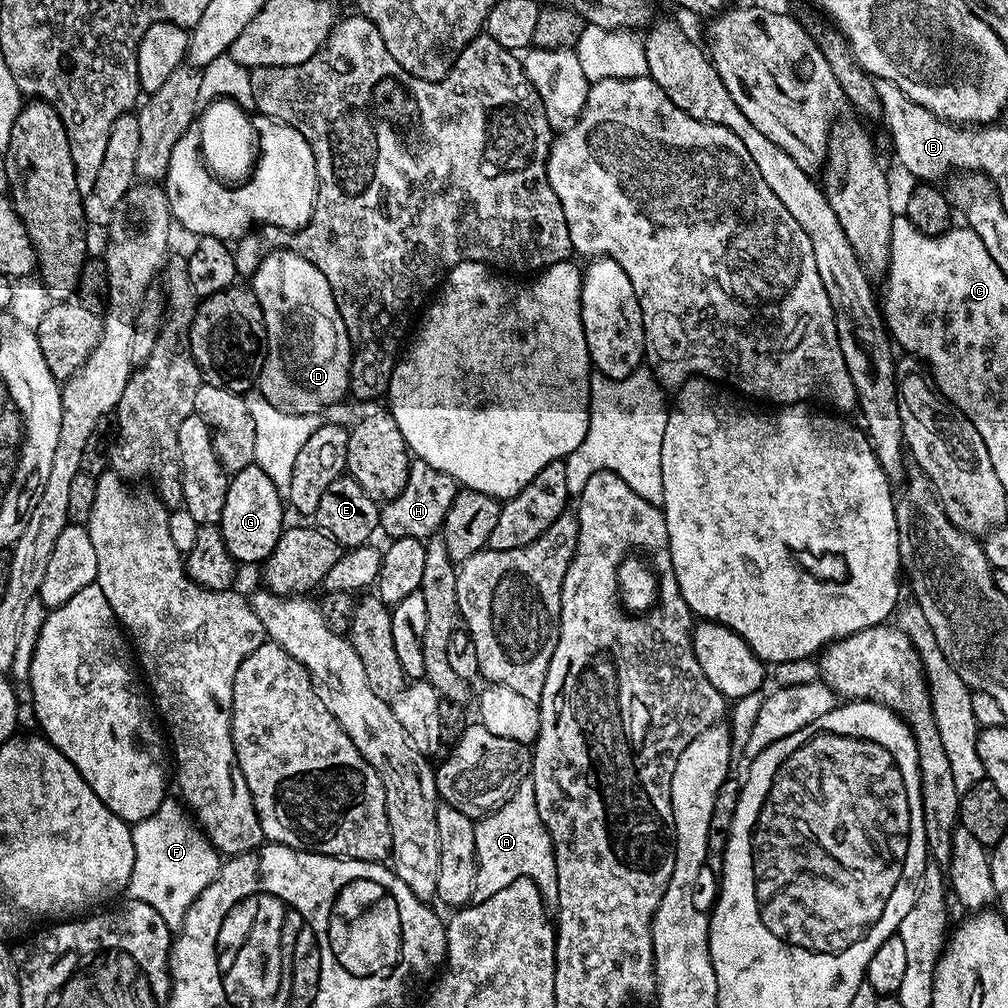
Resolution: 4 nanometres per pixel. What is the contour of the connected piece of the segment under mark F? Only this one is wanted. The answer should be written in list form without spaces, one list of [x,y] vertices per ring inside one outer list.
[[[165,798],[158,810],[150,814],[150,818],[131,825],[134,870],[126,889],[131,899],[146,902],[146,906],[154,906],[154,910],[162,914],[162,922],[166,922],[166,926],[173,930],[179,929],[188,907],[195,902],[198,894],[202,894],[202,890],[206,890],[206,886],[210,886],[210,882],[220,875],[222,863],[221,853],[201,836],[185,805],[179,799],[176,800]]]

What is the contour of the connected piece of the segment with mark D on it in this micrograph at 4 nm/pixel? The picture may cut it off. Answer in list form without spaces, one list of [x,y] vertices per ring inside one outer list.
[[[277,250],[269,256],[265,255],[261,259],[256,268],[256,272],[250,277],[250,287],[254,295],[258,298],[260,308],[264,311],[264,339],[266,341],[266,351],[264,354],[264,369],[260,372],[258,381],[259,395],[265,396],[274,406],[285,409],[290,412],[298,412],[301,414],[320,414],[323,408],[328,408],[331,404],[336,404],[345,395],[349,395],[350,389],[350,370],[352,369],[352,353],[354,351],[354,341],[348,335],[348,328],[344,325],[342,314],[338,310],[338,306],[334,302],[334,294],[330,290],[330,282],[326,282],[326,274],[322,274],[322,270],[318,270],[318,266],[314,266],[300,257],[297,253],[287,250]]]

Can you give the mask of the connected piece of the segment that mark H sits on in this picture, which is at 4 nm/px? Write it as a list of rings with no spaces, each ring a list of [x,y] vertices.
[[[413,459],[408,465],[408,477],[404,479],[402,490],[381,507],[379,531],[392,540],[409,536],[427,541],[429,536],[435,536],[443,529],[450,502],[454,502],[457,491],[457,482],[450,474],[442,474],[442,470],[434,470],[434,466]]]

